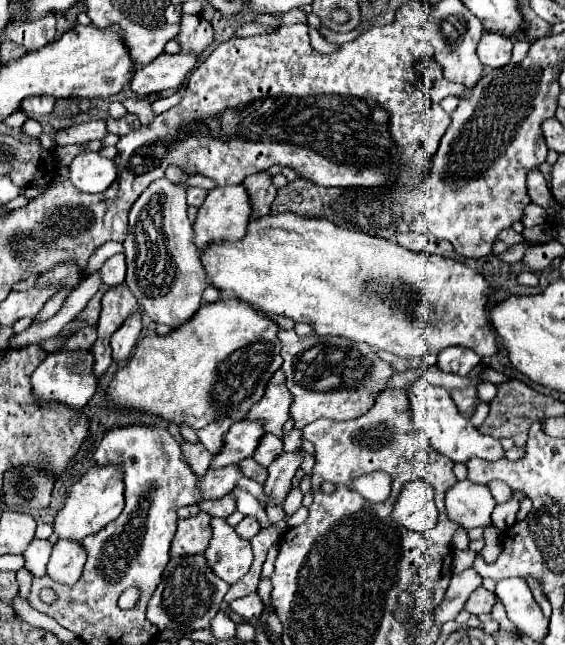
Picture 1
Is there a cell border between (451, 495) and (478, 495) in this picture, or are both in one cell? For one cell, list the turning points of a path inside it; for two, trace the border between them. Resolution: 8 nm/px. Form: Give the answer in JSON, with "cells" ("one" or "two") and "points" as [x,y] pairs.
{"cells":"one","points":[[464,495]]}

